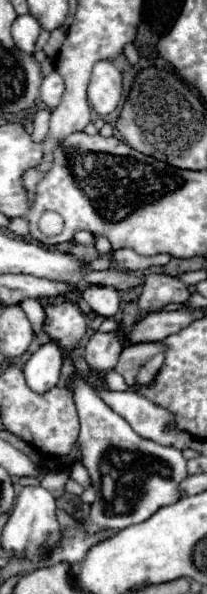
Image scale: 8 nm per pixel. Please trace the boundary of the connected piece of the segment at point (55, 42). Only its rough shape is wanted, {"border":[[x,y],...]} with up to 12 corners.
{"border":[[59,27],[51,33],[43,51],[47,57],[53,57],[59,53],[67,29]]}

